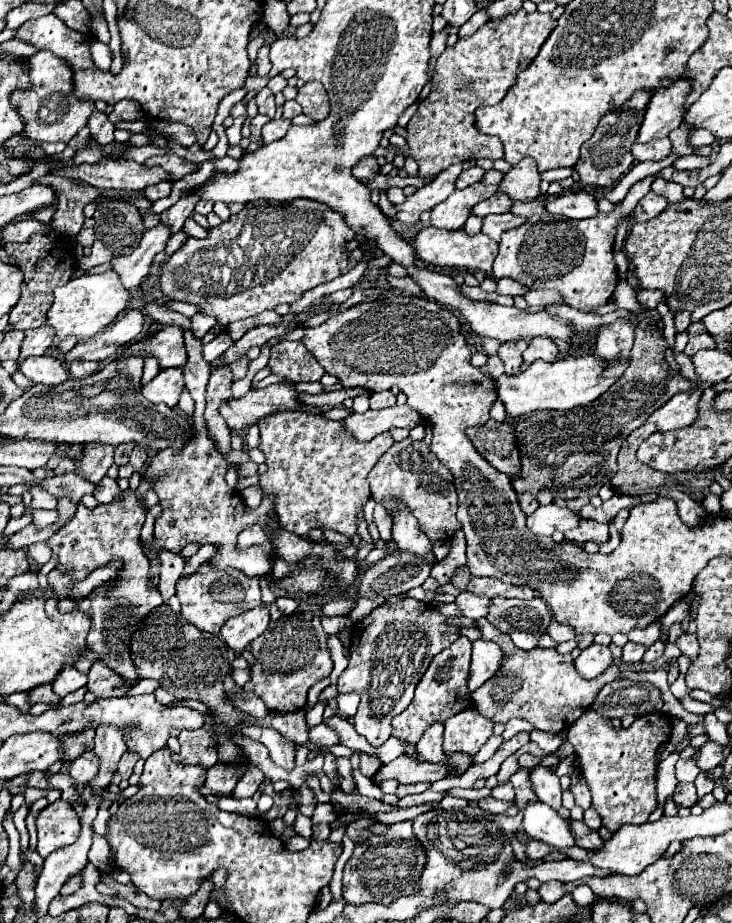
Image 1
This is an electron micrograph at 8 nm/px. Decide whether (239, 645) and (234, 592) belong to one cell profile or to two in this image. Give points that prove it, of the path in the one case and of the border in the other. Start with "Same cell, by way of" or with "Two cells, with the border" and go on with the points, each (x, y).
Two cells, with the border (220, 637), (221, 628), (229, 618), (234, 618), (239, 614), (244, 614), (247, 610), (254, 610), (264, 605)

